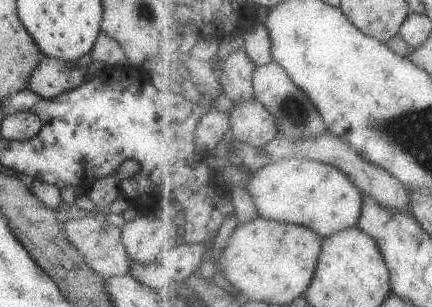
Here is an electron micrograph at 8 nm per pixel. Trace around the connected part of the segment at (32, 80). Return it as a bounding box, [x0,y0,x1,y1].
[27,56,88,100]

